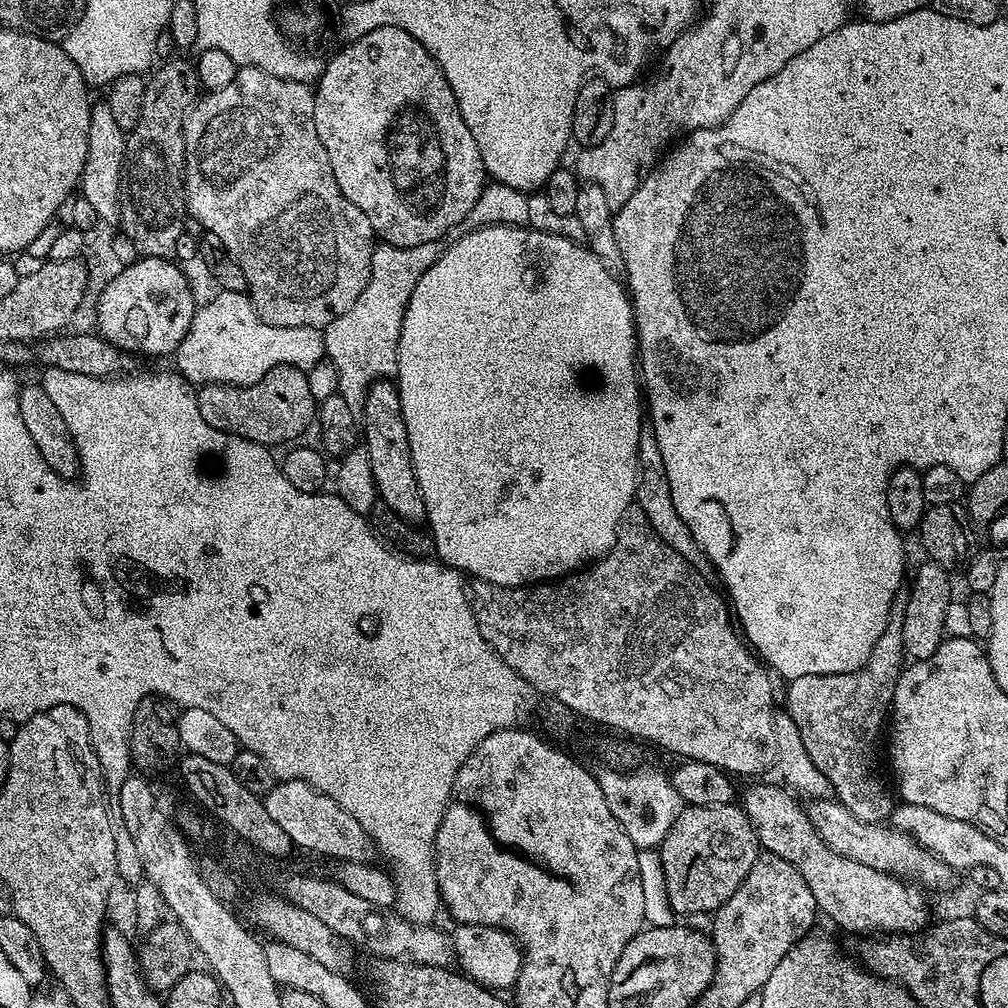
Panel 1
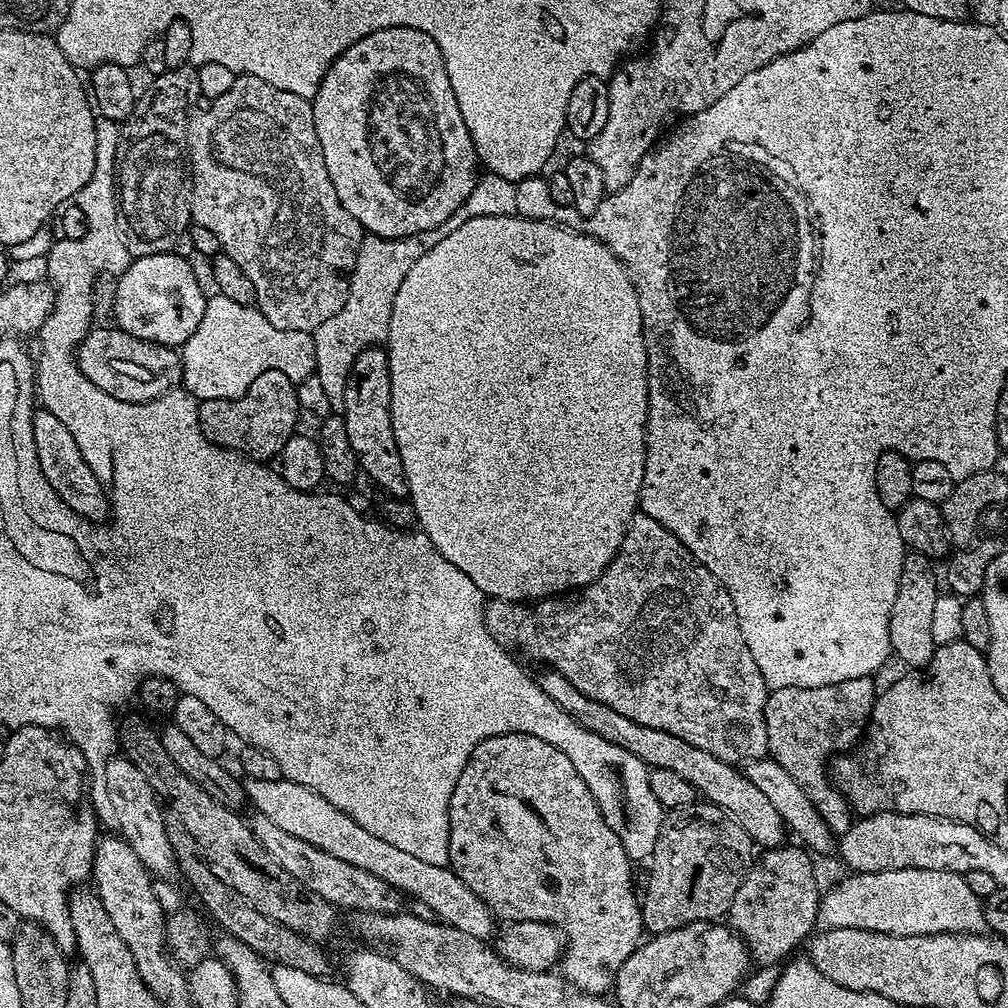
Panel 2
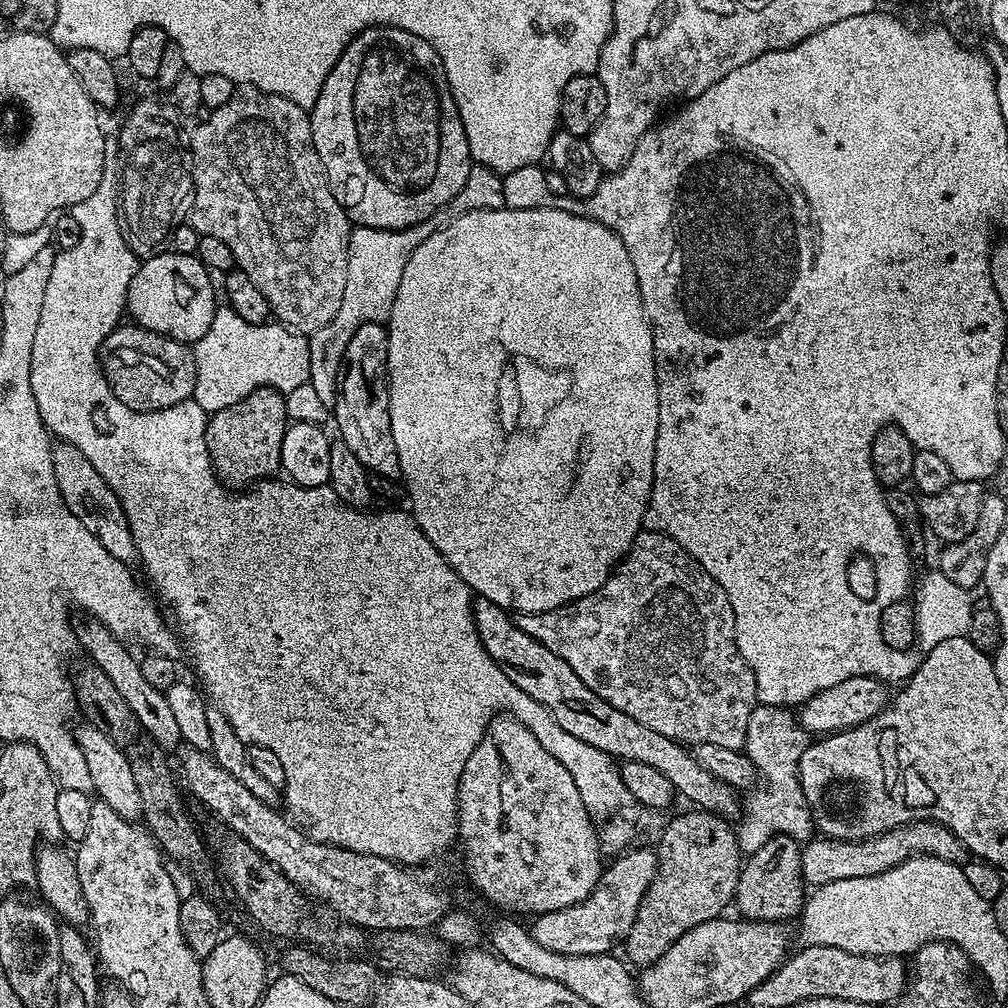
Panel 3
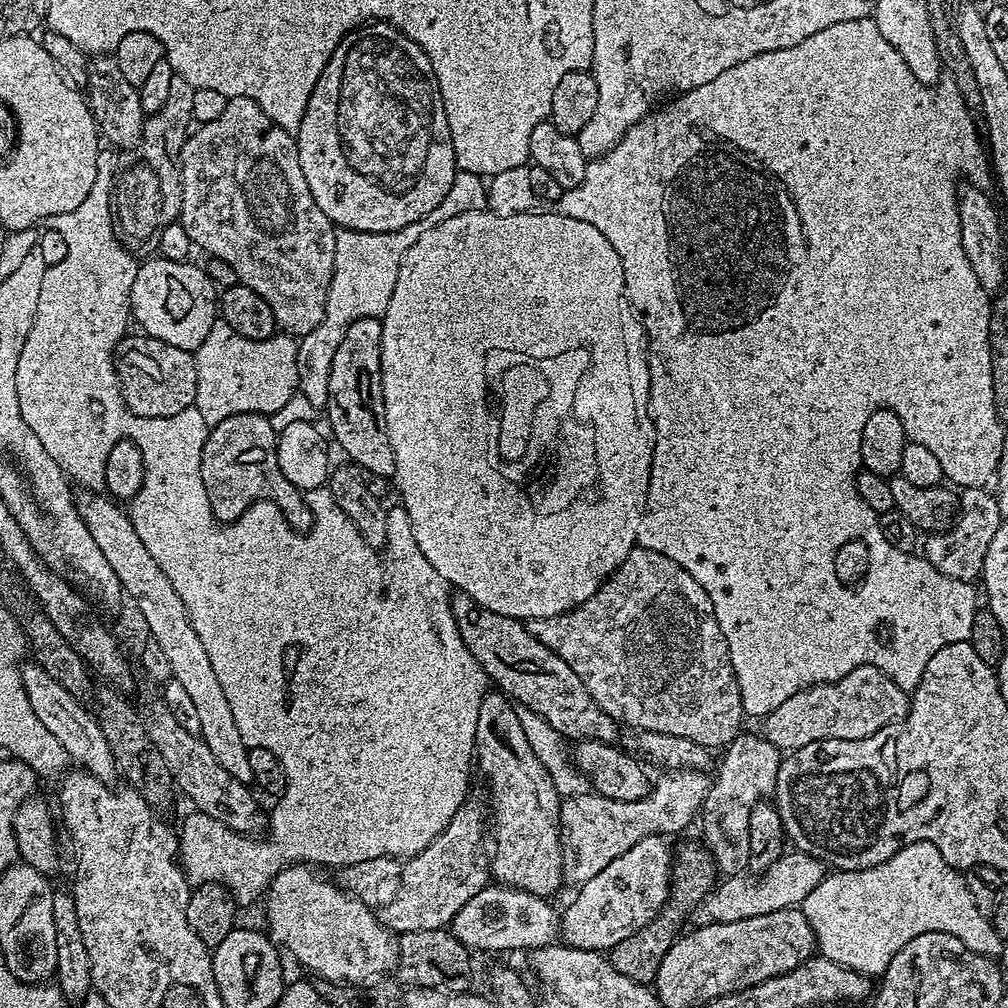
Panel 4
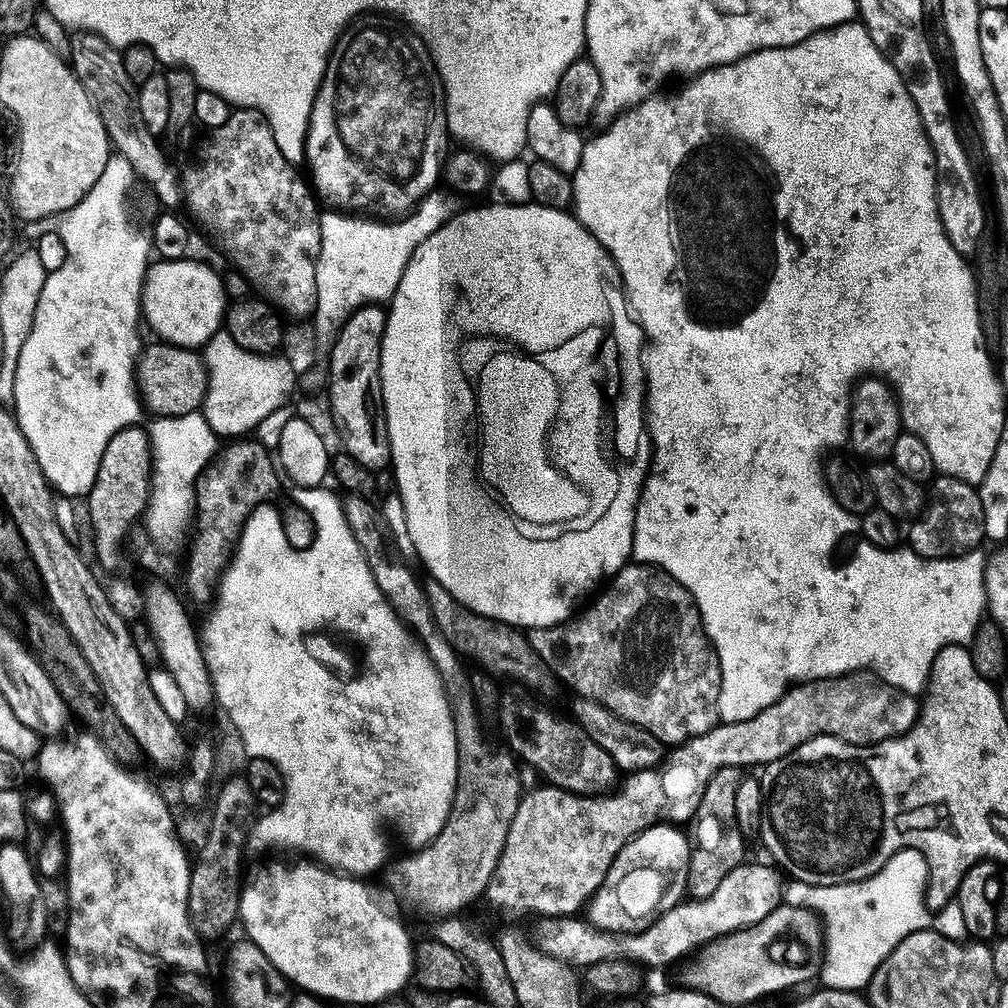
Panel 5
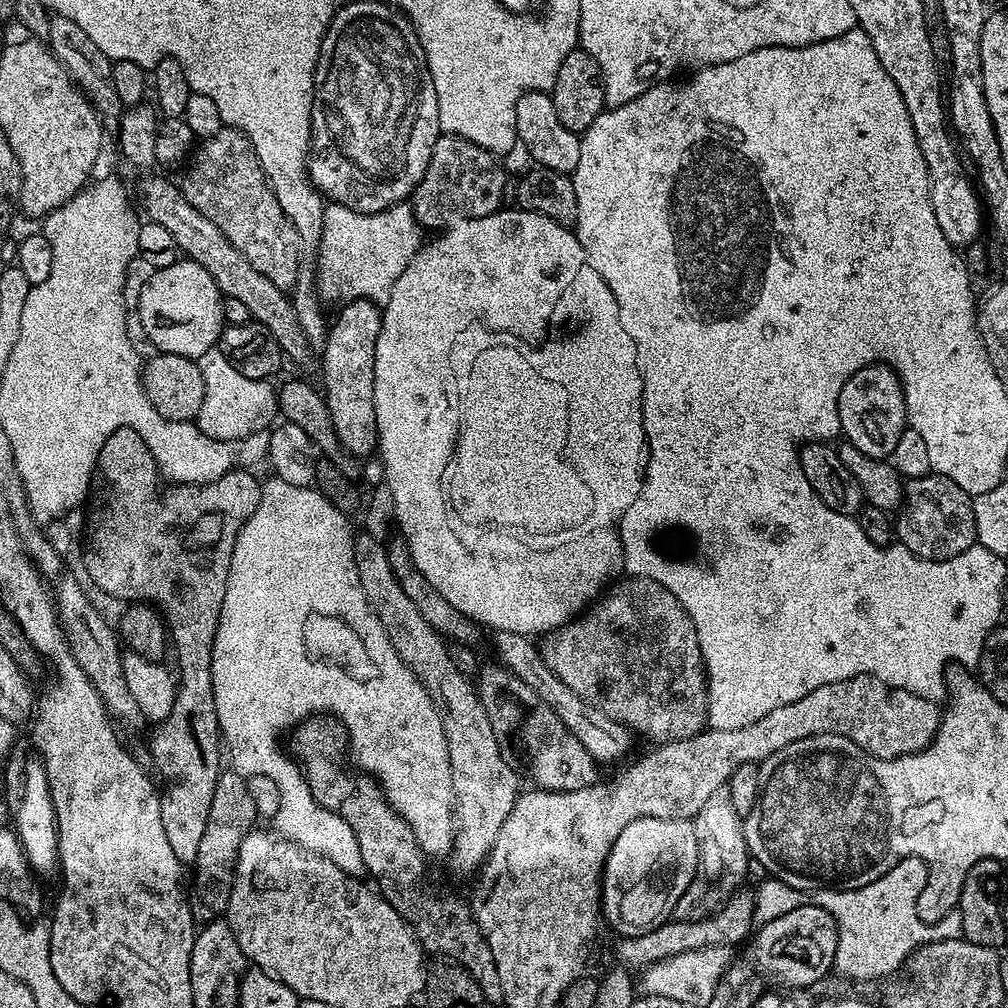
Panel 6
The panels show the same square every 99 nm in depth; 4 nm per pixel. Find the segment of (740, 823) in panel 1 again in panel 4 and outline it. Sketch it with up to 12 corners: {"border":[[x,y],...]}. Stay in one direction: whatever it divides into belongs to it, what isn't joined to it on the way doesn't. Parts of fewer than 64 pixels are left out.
{"border":[[701,843],[677,849],[663,909],[609,951],[613,966],[655,981],[678,926],[712,892]]}

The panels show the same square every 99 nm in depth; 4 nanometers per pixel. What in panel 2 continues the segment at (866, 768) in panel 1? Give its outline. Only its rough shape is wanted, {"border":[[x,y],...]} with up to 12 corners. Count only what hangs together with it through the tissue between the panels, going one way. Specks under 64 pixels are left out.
{"border":[[872,676],[775,689],[764,721],[788,720],[804,768],[826,772],[872,718]]}

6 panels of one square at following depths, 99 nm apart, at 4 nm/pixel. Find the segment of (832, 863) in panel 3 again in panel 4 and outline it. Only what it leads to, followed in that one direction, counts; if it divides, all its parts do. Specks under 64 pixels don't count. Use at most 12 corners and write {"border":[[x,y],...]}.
{"border":[[788,850],[769,868],[721,879],[695,923],[738,922],[803,905],[826,869]]}

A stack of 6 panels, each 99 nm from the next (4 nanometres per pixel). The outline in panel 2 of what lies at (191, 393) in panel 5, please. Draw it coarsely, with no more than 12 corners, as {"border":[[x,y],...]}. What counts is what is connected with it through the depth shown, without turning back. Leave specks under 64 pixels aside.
{"border":[[92,326],[76,364],[131,404],[184,379],[175,347]]}

